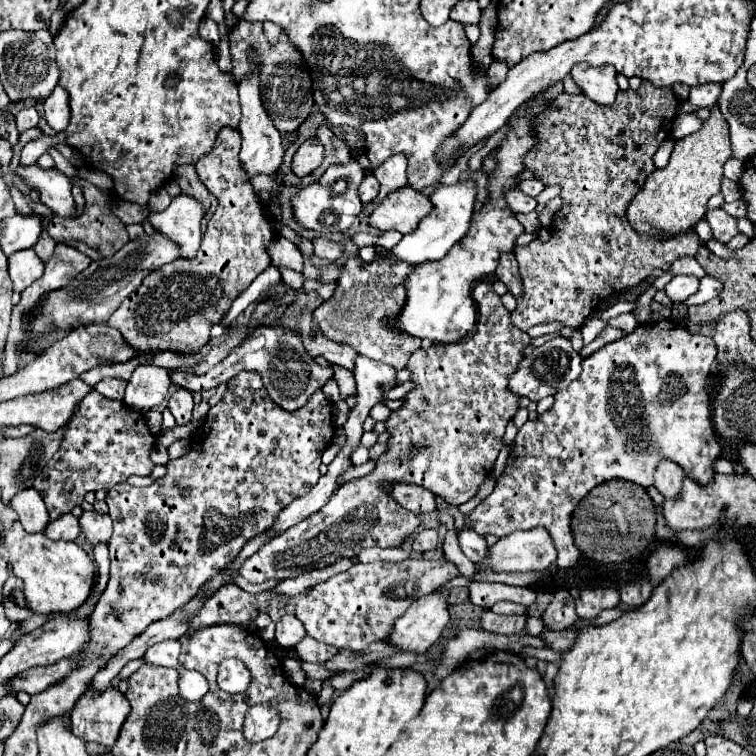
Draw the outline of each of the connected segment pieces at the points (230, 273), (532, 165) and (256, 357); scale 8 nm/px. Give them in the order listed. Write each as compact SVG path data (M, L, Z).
M221 127L213 149L195 165L199 179L219 201L197 255L193 259L175 259L149 273L141 287L107 321L135 353L173 349L189 355L199 351L209 341L211 325L219 323L231 303L271 265L267 247L273 243L273 219L267 215L267 205L245 179L239 147L239 131Z
M643 81L637 91L631 91L631 89L619 91L613 105L597 105L595 101L591 101L591 99L587 99L587 97L583 97L583 95L567 95L567 93L563 93L563 95L557 95L557 97L551 101L551 105L545 107L543 113L539 113L539 117L535 117L535 121L531 123L531 129L535 131L535 147L531 149L531 153L527 151L527 155L523 157L523 165L525 165L527 171L533 173L535 179L543 181L545 187L549 187L549 185L559 185L559 187L561 187L561 201L563 201L563 205L561 205L561 209L557 211L557 215L555 215L555 219L553 219L551 239L549 239L547 243L543 243L543 241L531 241L527 247L517 247L517 249L515 249L515 257L517 257L517 261L519 261L519 275L521 275L521 283L523 283L523 295L517 297L517 307L515 307L515 311L511 313L511 321L513 321L513 325L515 325L517 329L529 331L533 325L549 323L549 321L561 321L561 323L567 325L567 327L581 327L581 325L583 325L583 319L585 319L593 309L597 309L597 305L599 305L603 299L607 299L611 293L623 291L623 289L629 289L629 287L635 287L635 285L639 285L641 281L645 281L645 279L653 273L653 269L659 269L659 267L663 267L663 265L671 265L671 263L673 263L675 259L679 259L679 257L693 257L693 255L697 253L699 237L697 237L697 233L695 233L693 229L689 229L687 233L679 233L679 235L675 235L675 237L665 237L665 239L661 239L661 237L655 237L655 235L651 237L651 235L641 235L641 233L637 233L637 231L631 227L631 223L627 221L627 207L629 207L629 203L633 201L633 197L641 191L641 187L645 185L647 175L655 169L653 155L657 153L659 143L669 137L673 119L677 117L677 111L679 111L679 99L675 97L673 87L655 87L651 81Z
M259 325L253 335L249 335L245 341L241 341L235 351L231 351L217 367L213 367L207 375L191 375L179 369L171 371L171 381L175 385L187 387L193 393L195 391L205 391L211 387L217 387L221 383L227 383L231 377L235 377L239 371L259 371L263 377L263 383L271 395L271 399L281 405L287 411L295 411L307 403L311 393L323 383L333 377L331 367L321 367L313 361L313 357L303 349L301 337L297 331L287 329L283 325Z

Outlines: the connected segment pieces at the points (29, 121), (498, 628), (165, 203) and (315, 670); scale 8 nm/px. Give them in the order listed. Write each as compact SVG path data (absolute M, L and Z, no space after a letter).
M29 107L22 109L16 115L17 130L19 135L25 131L25 129L31 129L31 127L37 127L39 122L39 114L35 107Z
M489 609L481 617L481 625L485 631L493 631L499 635L513 635L525 627L527 615L495 615Z
M159 189L159 191L155 191L153 195L151 195L151 199L149 199L149 211L163 211L166 209L171 203L171 195L169 193L165 193L165 189Z
M301 663L301 669L305 671L307 679L327 679L327 677L333 675L327 667L323 667L323 665L313 665L313 663Z

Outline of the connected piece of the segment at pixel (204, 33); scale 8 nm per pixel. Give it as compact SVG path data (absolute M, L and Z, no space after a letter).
M203 19L201 21L201 25L199 25L199 35L205 39L205 41L209 41L211 45L219 45L219 31L217 31L217 23L215 21L211 21L211 19Z

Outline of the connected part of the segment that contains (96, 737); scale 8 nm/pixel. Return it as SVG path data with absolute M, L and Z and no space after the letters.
M87 687L71 711L71 731L83 741L113 747L129 713L131 705L117 687L107 687L103 693Z

